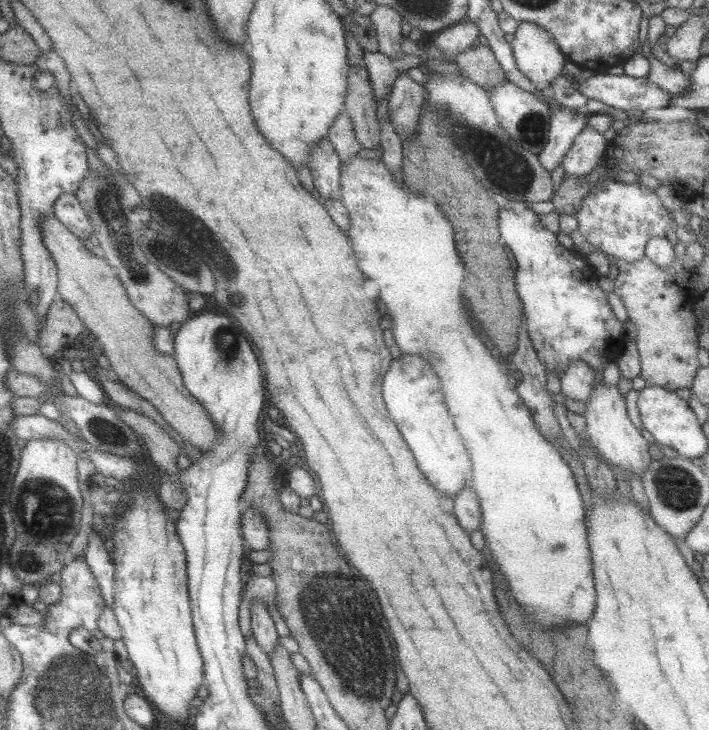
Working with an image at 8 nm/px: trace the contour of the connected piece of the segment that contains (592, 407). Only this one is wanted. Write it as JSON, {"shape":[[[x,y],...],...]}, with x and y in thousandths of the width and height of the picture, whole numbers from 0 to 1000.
{"shape":[[[845,525],[825,553],[822,571],[834,611],[852,632],[860,638],[872,638],[880,647],[906,653],[920,632],[913,618],[915,608],[884,571],[882,544],[876,542],[872,532]]]}

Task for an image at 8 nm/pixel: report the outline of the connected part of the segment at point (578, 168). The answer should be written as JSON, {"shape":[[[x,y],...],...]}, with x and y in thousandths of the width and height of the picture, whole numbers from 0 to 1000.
{"shape":[[[831,174],[810,189],[808,197],[794,212],[791,229],[801,241],[828,241],[845,227],[855,207],[856,192]]]}

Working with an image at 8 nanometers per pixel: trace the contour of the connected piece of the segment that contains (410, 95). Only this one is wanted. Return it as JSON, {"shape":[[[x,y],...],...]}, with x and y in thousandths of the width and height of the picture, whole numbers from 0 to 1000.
{"shape":[[[566,97],[549,130],[547,151],[553,171],[570,190],[587,184],[595,140],[598,140],[595,115],[580,110],[574,97]]]}

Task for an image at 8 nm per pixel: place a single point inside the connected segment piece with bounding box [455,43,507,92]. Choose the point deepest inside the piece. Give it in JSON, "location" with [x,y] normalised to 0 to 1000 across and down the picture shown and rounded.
{"location":[673,86]}

